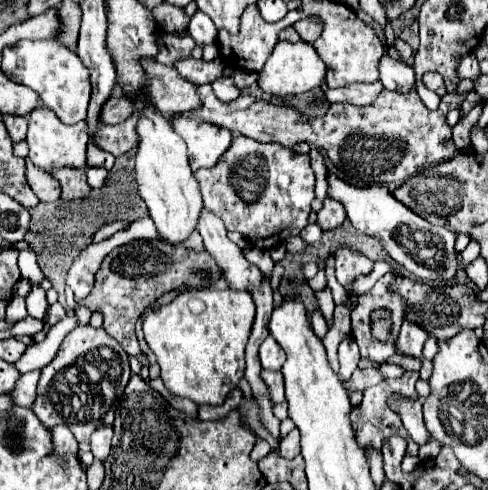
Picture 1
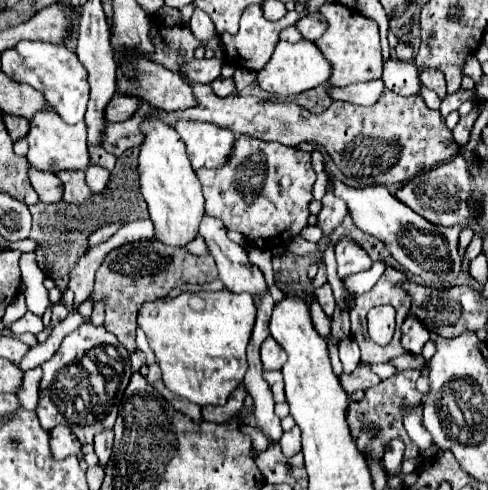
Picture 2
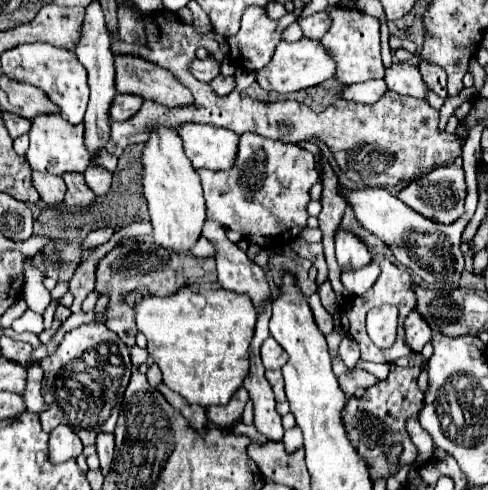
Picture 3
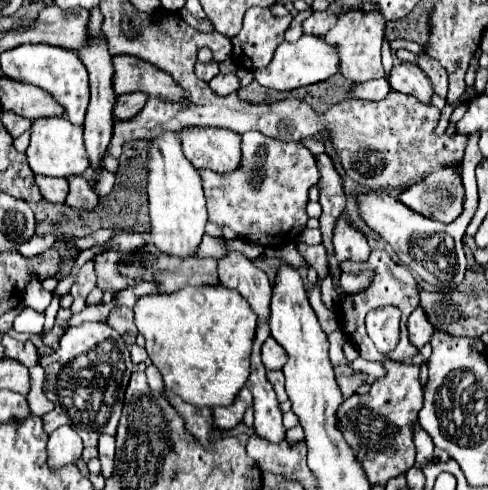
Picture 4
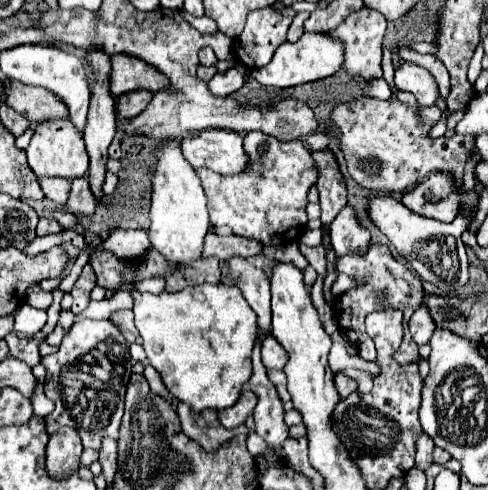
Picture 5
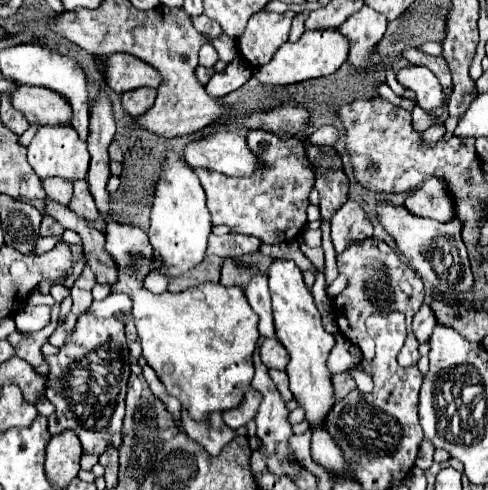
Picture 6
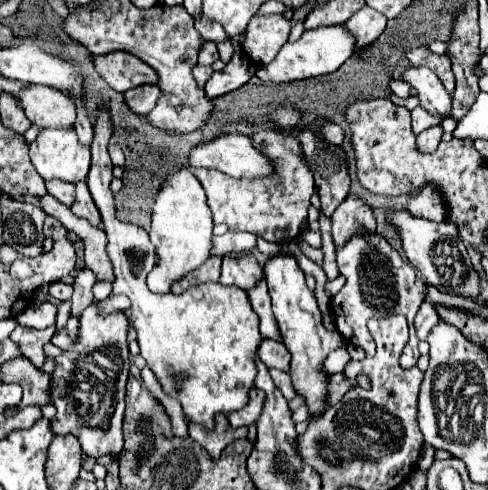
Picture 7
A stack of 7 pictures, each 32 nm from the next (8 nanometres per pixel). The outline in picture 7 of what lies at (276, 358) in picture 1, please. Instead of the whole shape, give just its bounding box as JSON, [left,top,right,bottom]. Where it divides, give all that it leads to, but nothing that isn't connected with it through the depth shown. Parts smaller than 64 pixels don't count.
[258,338,288,372]

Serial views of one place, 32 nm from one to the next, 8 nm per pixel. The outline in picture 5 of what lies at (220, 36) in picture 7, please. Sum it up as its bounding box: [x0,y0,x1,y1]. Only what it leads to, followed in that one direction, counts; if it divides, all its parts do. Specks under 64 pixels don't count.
[186,14,218,34]

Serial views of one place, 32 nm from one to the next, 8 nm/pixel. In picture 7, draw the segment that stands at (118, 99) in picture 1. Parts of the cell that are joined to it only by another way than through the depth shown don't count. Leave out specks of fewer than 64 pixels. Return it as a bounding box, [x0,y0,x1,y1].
[124,84,160,114]

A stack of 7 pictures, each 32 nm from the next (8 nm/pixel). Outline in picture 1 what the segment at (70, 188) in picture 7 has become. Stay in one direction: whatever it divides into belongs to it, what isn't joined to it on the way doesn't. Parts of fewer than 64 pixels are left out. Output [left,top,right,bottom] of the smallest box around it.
[26,160,60,202]

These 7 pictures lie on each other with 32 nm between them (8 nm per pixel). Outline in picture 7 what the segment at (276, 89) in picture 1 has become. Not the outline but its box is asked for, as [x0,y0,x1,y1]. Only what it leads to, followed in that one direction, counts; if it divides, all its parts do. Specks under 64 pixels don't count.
[256,24,356,82]

